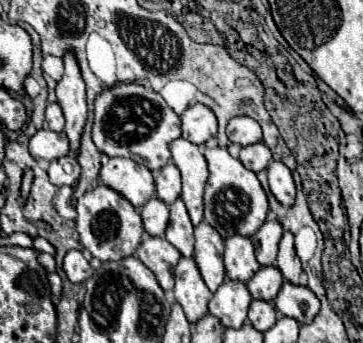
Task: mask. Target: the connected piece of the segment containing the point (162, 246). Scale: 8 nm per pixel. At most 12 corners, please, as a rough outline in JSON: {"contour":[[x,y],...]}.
{"contour":[[145,234],[137,258],[165,292],[181,252],[165,238]]}

